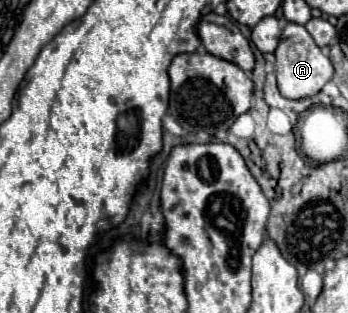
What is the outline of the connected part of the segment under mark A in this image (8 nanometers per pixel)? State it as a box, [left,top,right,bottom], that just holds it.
[274,23,332,99]

